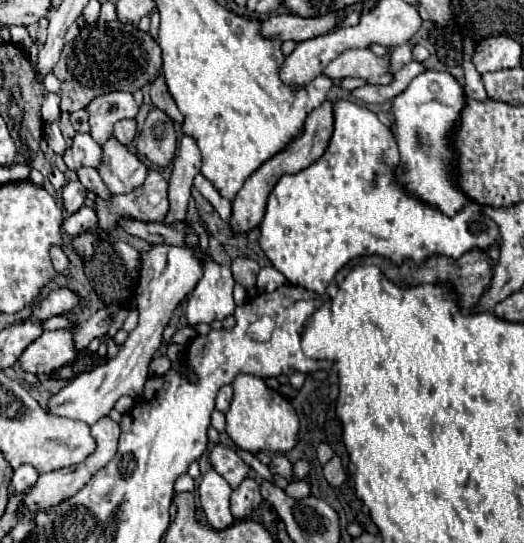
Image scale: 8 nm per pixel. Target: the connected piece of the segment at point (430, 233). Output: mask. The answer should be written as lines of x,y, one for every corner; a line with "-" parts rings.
339,99
333,103
333,117
333,137
323,157
299,173
283,175
275,183
267,201
265,217
259,225
259,245
263,253
289,283
323,295
337,271
357,257
361,249
365,249
369,255
389,257
391,261
399,263
407,257
413,261
425,261
433,253
459,259
469,249
487,251
491,243
499,243
497,225
489,217
483,217
481,205
471,203
451,219
401,189
401,185
395,181
395,169
399,165
397,143
391,129
383,125
373,111
363,105
355,105
353,101

